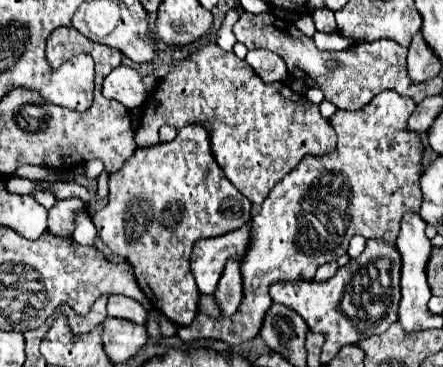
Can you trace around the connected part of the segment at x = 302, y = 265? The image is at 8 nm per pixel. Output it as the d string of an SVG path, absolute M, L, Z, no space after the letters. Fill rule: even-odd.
M392 89L376 95L368 105L358 111L336 111L330 117L330 127L336 131L338 143L336 149L328 155L306 155L296 169L292 169L286 179L282 179L266 201L260 205L258 217L252 217L254 223L254 247L250 247L250 255L246 255L246 263L240 265L244 277L244 301L236 315L210 319L206 315L198 315L194 323L186 327L178 327L178 335L182 341L192 339L222 339L230 345L244 343L258 335L262 327L262 319L270 308L272 301L269 295L270 283L274 281L290 281L290 279L306 279L310 281L318 269L318 265L336 261L342 253L348 251L348 243L354 235L362 235L364 239L382 237L388 243L396 243L400 219L406 211L418 211L422 203L420 177L422 177L422 157L424 145L416 131L406 131L406 121L412 115L416 103L398 95Z

